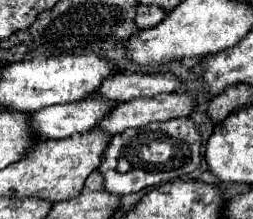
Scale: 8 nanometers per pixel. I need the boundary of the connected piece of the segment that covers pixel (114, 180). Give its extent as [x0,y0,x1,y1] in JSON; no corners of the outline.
[98,117,202,195]

